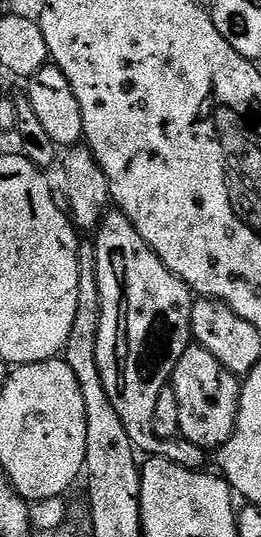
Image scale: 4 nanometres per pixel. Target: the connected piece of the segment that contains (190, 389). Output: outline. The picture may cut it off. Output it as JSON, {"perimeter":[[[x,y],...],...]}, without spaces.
{"perimeter":[[[191,345],[185,350],[183,357],[179,357],[179,365],[173,370],[171,386],[175,389],[175,395],[179,397],[180,438],[185,438],[197,447],[219,449],[224,445],[237,424],[237,406],[241,400],[241,383],[238,376],[227,370],[205,347]]]}

